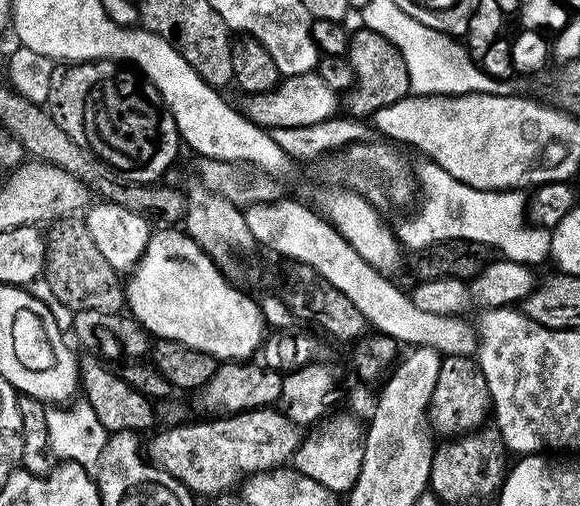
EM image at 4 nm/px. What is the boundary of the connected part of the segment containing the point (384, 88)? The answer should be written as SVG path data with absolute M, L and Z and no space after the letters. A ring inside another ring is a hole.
M362 26L360 30L354 30L349 37L347 58L356 75L356 83L344 96L343 103L349 106L347 111L352 118L364 120L387 105L395 105L395 101L404 99L411 90L407 65L399 49L387 37L373 32L369 27Z

